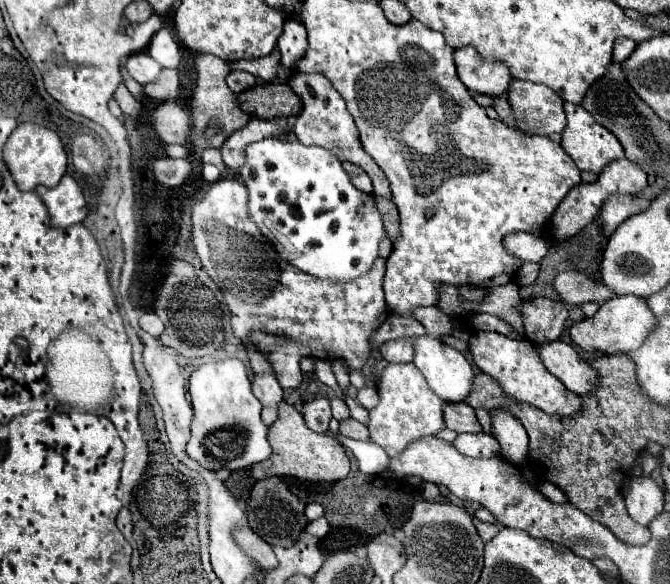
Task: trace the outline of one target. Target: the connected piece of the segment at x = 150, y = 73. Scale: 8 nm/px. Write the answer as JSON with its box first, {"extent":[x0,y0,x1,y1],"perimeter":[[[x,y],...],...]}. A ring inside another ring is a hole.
{"extent":[125,52,161,84],"perimeter":[[[137,52],[137,54],[131,54],[127,60],[125,60],[125,70],[141,84],[149,84],[153,80],[159,78],[159,72],[161,72],[161,66],[147,54],[147,52]]]}

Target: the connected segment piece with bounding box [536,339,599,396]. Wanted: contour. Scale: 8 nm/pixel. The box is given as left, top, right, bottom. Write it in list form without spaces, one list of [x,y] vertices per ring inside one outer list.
[[[558,339],[537,345],[536,349],[540,353],[543,366],[555,378],[559,378],[571,392],[585,396],[597,390],[599,384],[597,370],[593,370],[585,360],[581,360],[571,344]]]

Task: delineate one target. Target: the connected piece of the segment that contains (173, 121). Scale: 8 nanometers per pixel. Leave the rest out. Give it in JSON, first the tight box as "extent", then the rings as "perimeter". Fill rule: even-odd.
{"extent":[151,100,191,144],"perimeter":[[[167,100],[153,110],[151,126],[163,142],[187,144],[191,132],[191,118],[175,100]]]}

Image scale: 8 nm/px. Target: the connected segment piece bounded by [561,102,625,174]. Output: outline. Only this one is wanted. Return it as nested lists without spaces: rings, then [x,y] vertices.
[[[565,102],[565,114],[567,114],[567,128],[561,134],[561,146],[573,158],[573,162],[577,164],[579,170],[591,170],[591,172],[599,174],[601,168],[605,164],[609,164],[611,160],[625,158],[623,146],[619,144],[619,140],[613,134],[609,134],[607,128],[597,124],[593,120],[593,116],[589,116],[589,112],[583,106]]]

